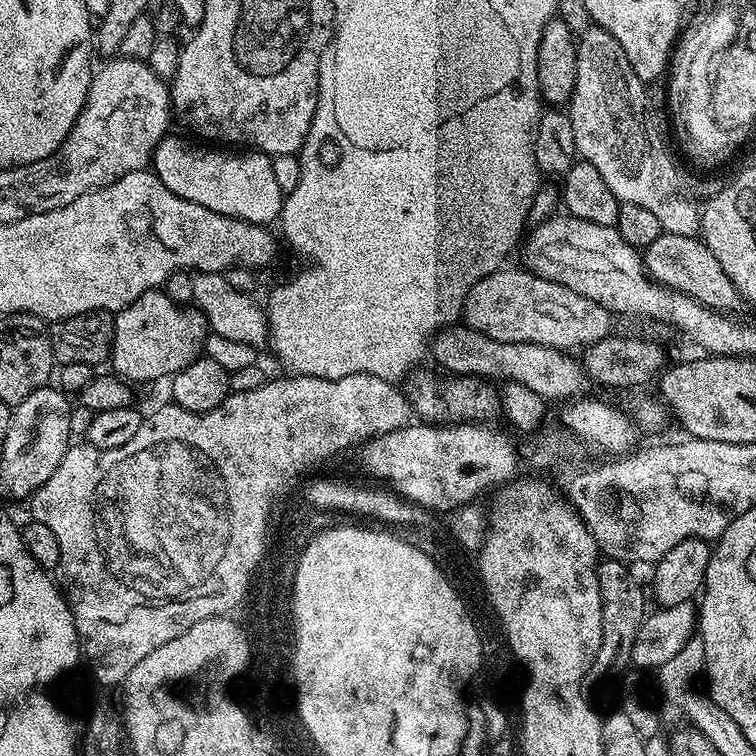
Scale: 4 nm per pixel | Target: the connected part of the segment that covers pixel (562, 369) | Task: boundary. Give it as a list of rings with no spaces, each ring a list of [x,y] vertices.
[[[449,326],[436,333],[432,337],[430,356],[448,371],[445,373],[455,374],[457,377],[493,378],[492,376],[501,372],[502,375],[508,376],[504,378],[509,378],[513,383],[530,386],[530,390],[534,390],[534,394],[541,396],[545,402],[564,402],[569,398],[579,397],[585,391],[586,373],[581,361],[572,357],[575,355],[534,342],[503,344],[484,332],[467,326]]]

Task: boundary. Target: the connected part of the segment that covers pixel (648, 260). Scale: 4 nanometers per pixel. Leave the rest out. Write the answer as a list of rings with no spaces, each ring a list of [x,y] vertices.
[[[661,231],[660,236],[654,238],[648,248],[643,249],[642,255],[644,269],[653,280],[702,302],[716,312],[732,314],[742,304],[740,291],[734,286],[734,282],[730,282],[730,278],[726,278],[726,270],[718,266],[718,258],[714,258],[703,239]]]

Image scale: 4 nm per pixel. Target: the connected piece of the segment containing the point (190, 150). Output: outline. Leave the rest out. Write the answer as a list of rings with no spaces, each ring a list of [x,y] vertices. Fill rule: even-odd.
[[[163,136],[160,145],[152,152],[151,171],[155,172],[166,190],[174,190],[178,198],[206,206],[218,214],[233,216],[251,224],[272,226],[280,219],[284,208],[285,189],[280,189],[280,180],[276,177],[273,157],[255,150],[236,150],[223,152],[220,146],[199,148],[180,136]]]

